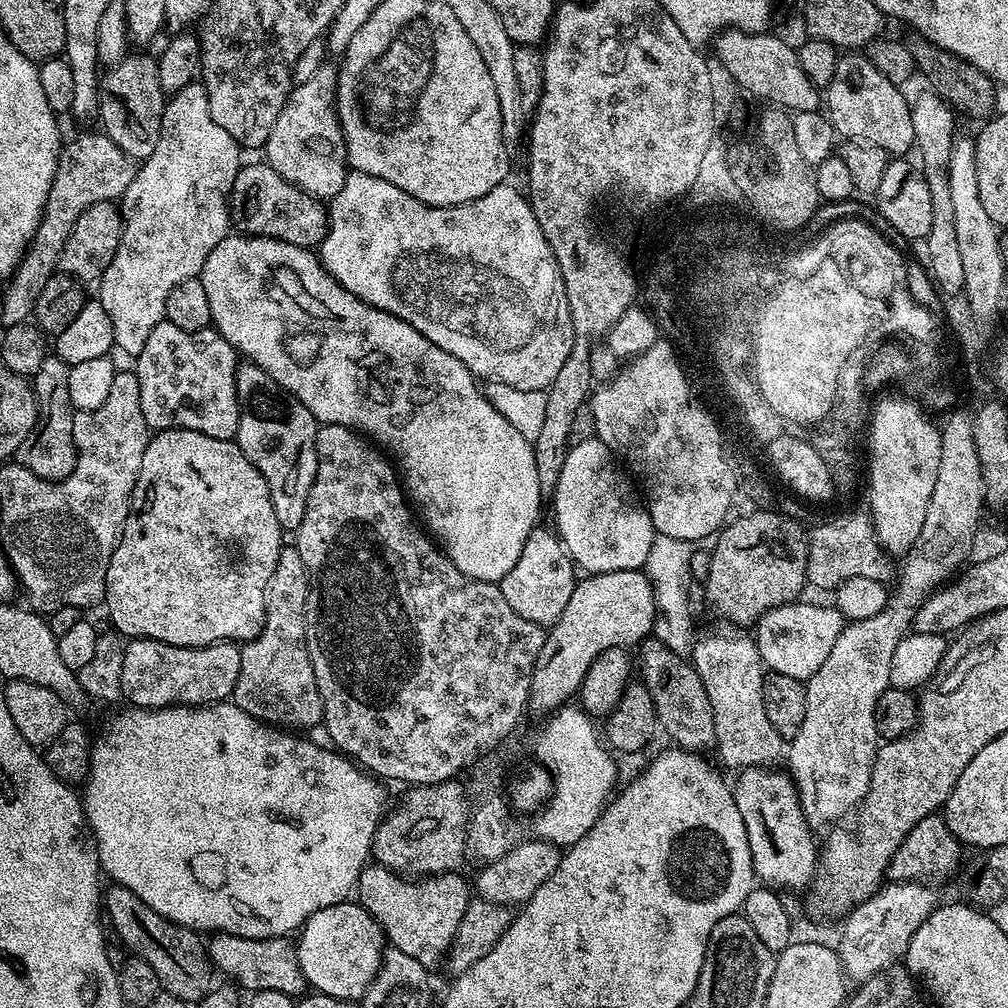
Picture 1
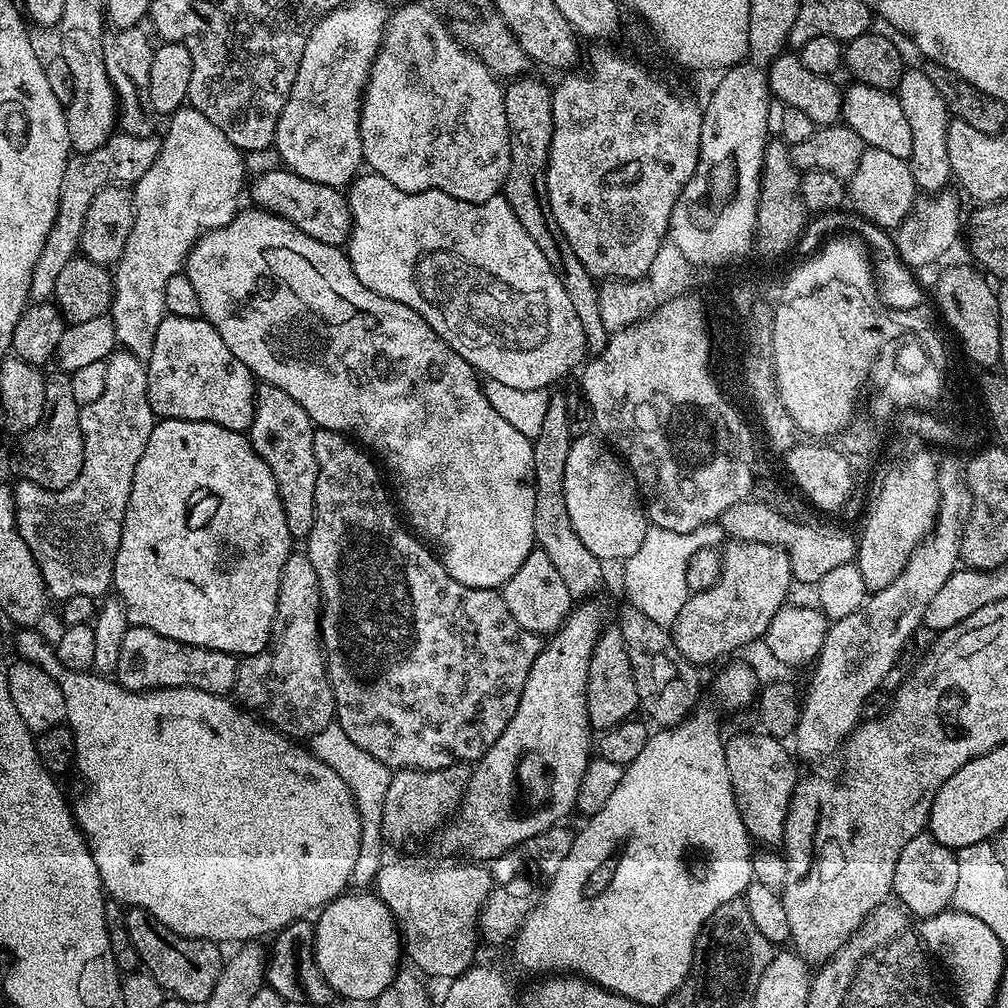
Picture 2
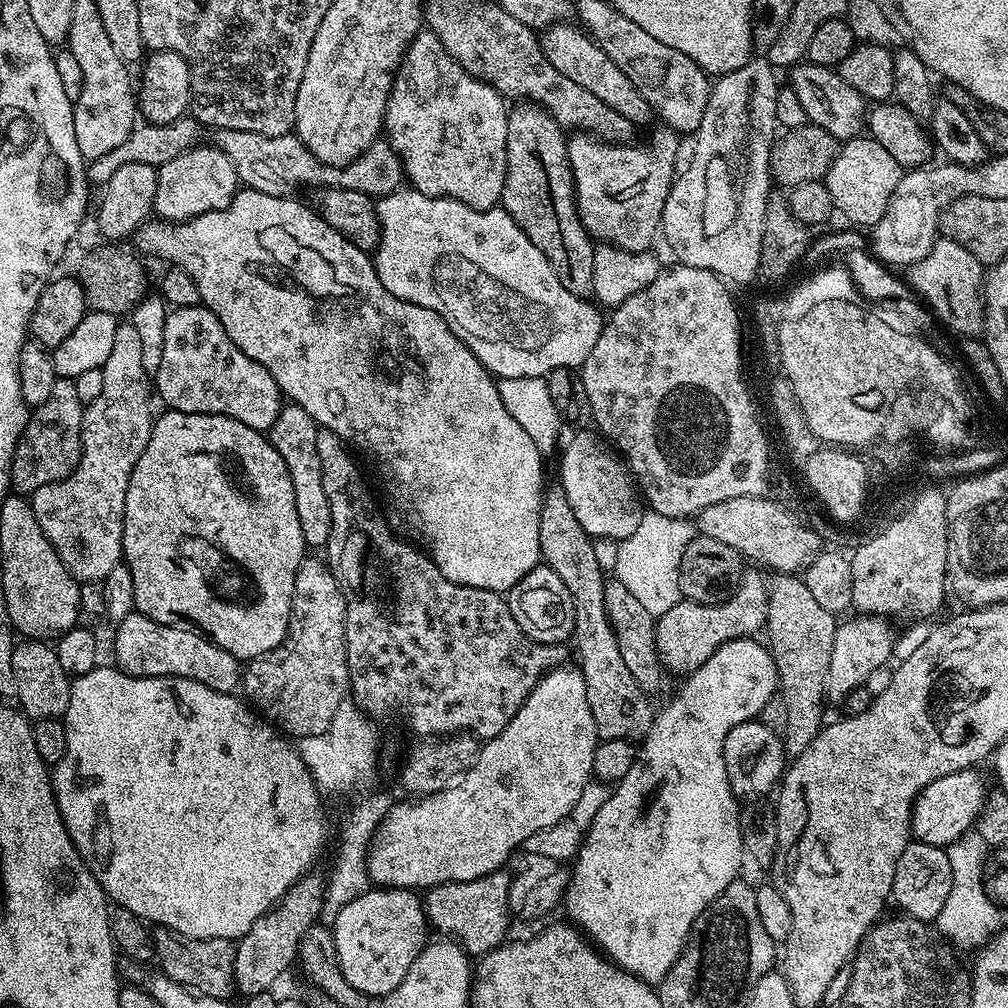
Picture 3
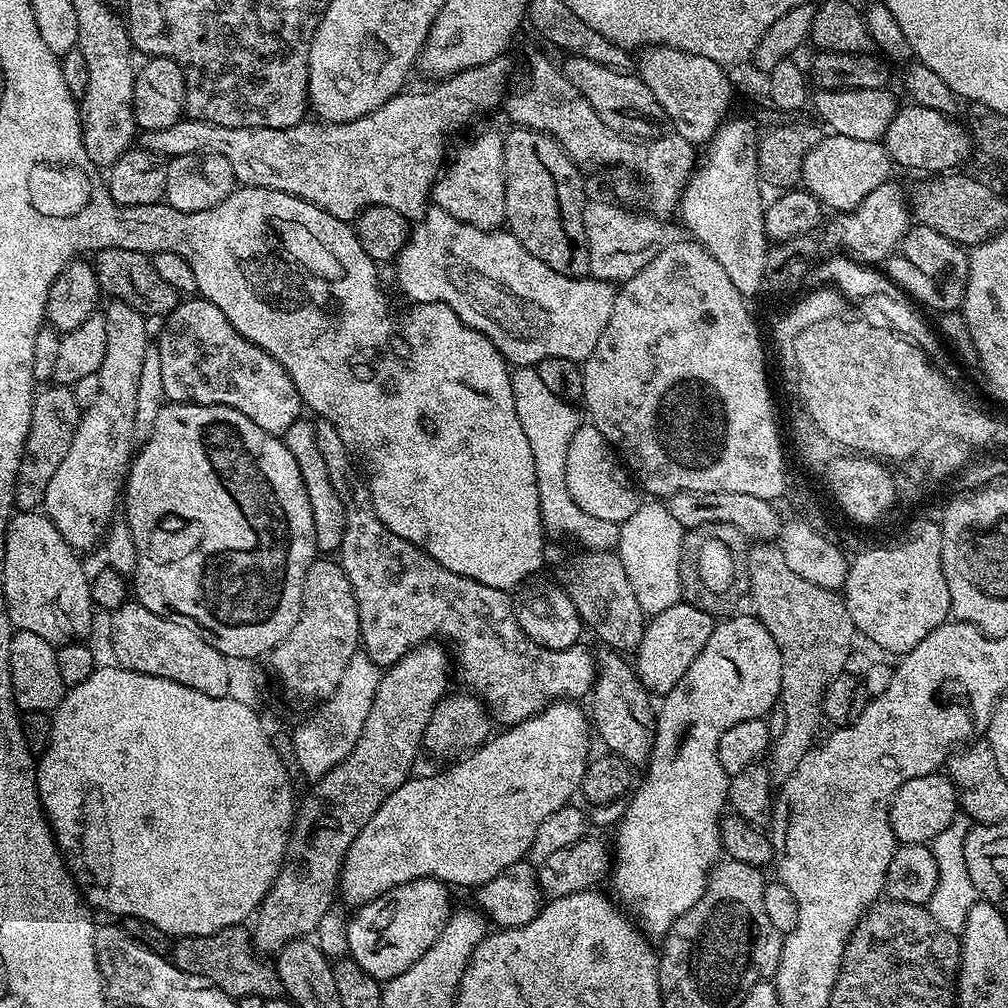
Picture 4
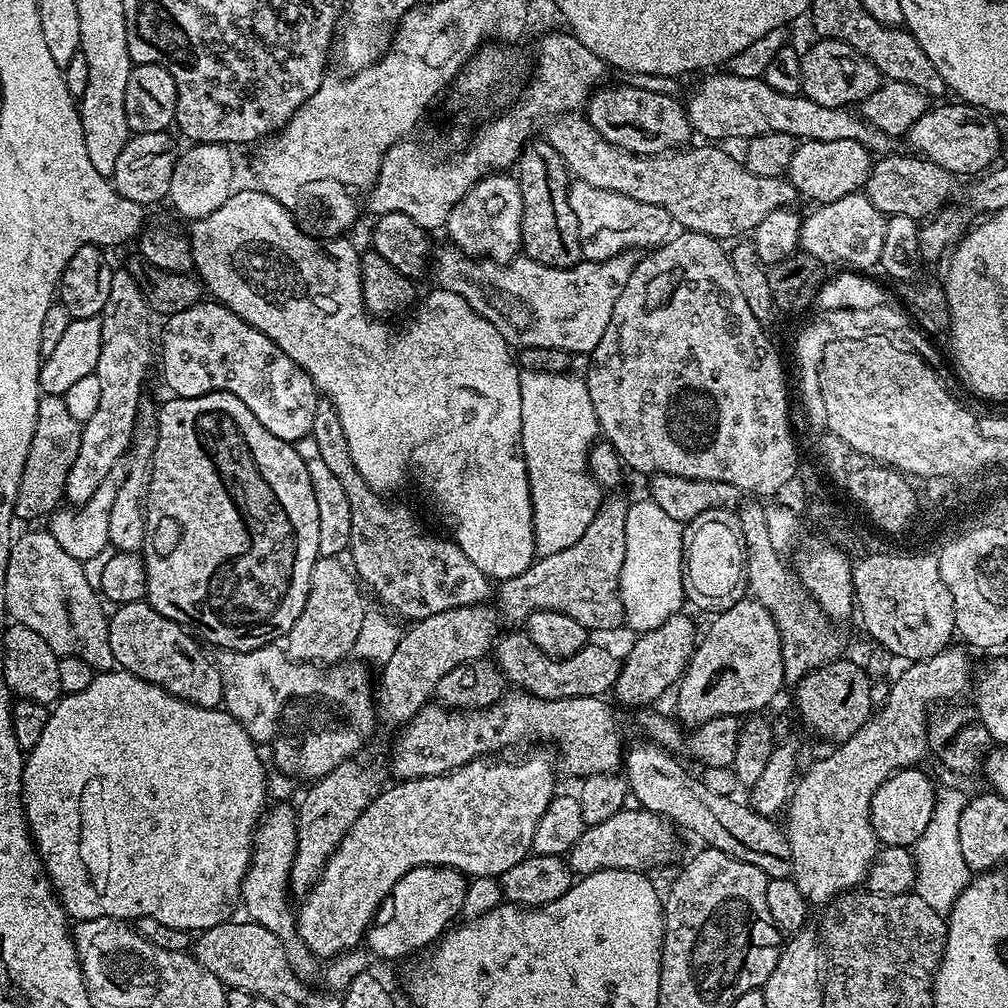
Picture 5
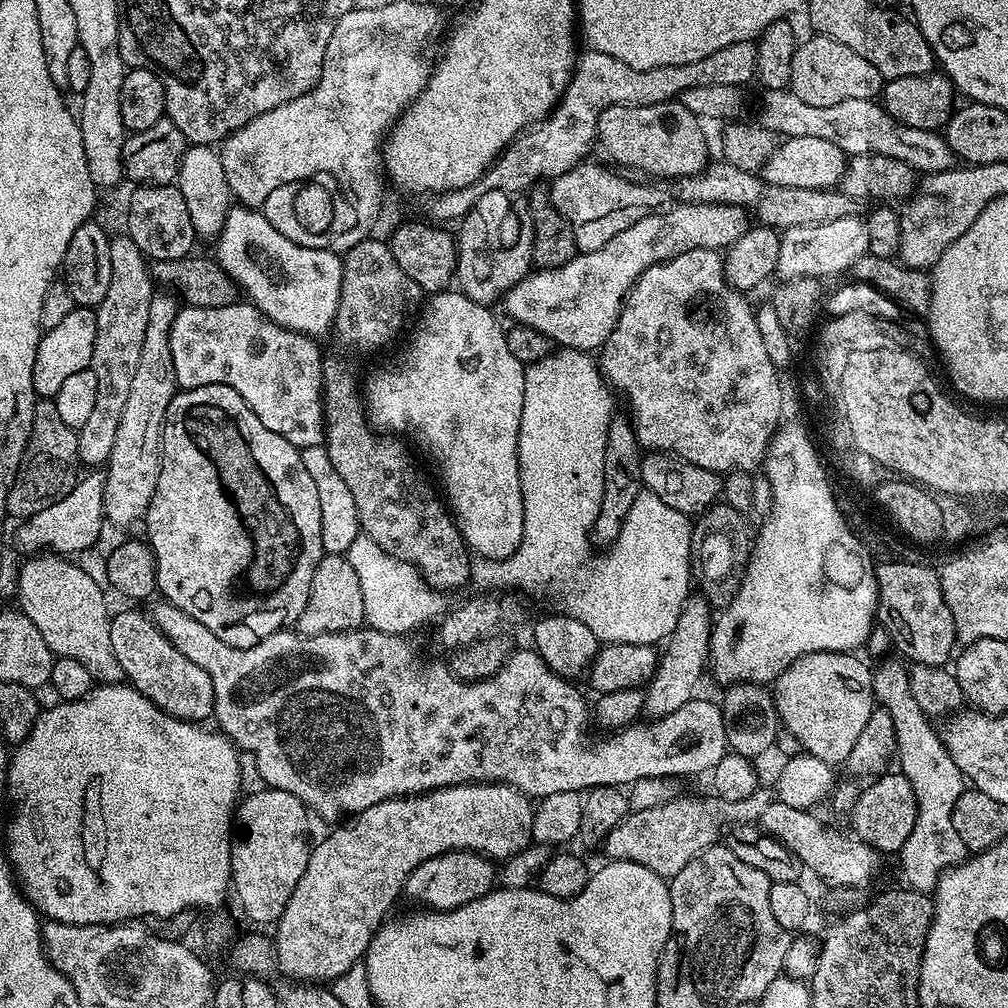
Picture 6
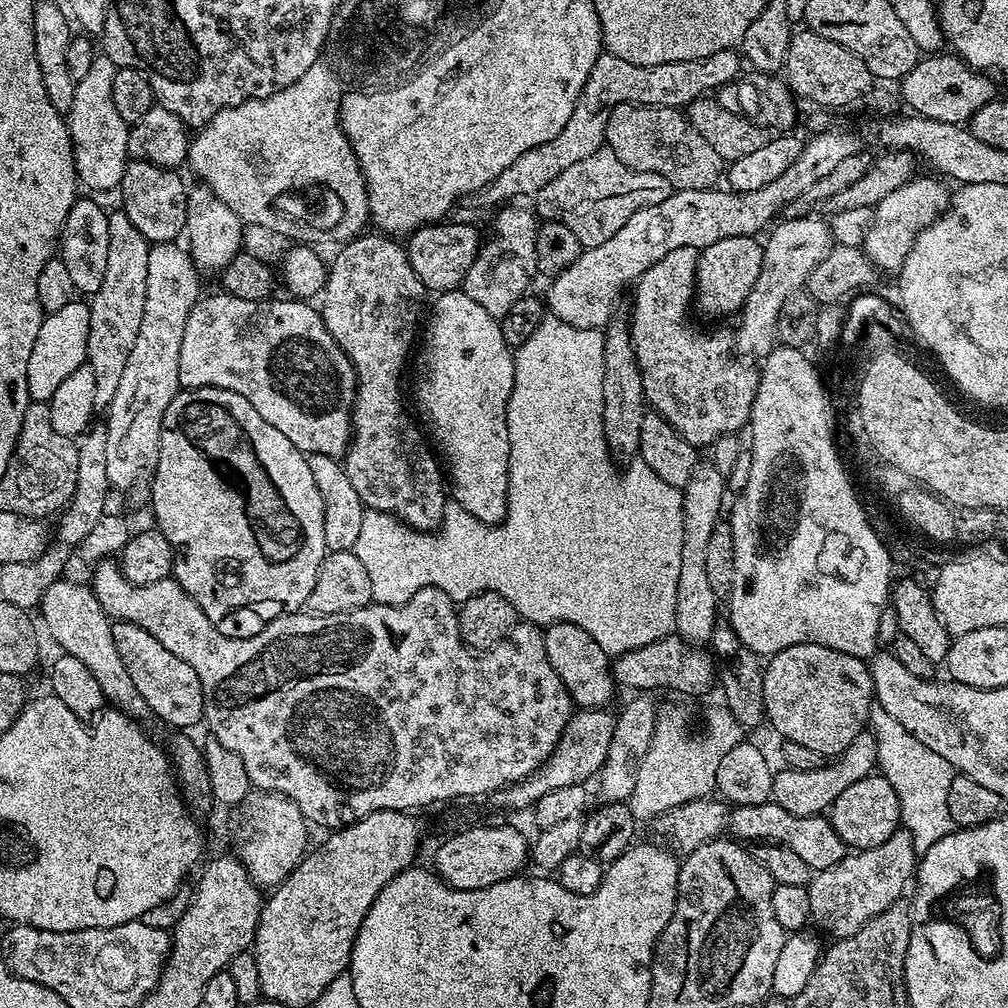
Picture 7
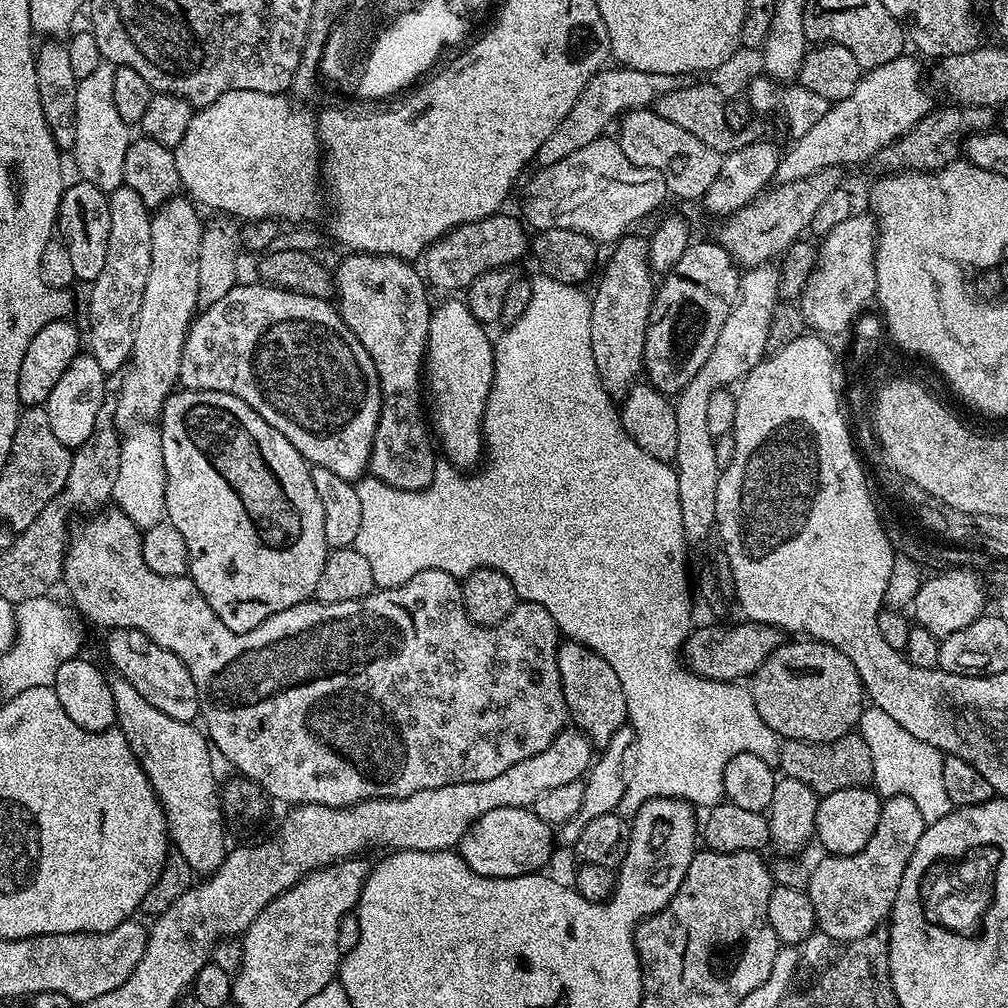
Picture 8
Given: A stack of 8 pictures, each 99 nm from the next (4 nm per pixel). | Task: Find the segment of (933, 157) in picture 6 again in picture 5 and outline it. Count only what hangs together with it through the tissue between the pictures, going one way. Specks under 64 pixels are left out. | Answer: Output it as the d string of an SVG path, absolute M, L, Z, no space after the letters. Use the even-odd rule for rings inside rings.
M727 70L705 75L704 78L705 80L693 90L692 97L686 100L686 107L688 121L699 135L700 132L704 135L705 141L741 140L744 142L753 136L781 132L795 136L800 142L853 140L873 154L884 154L889 151L889 136L873 124L866 123L863 116L848 108L818 106L818 102L802 94L798 96L778 94L778 90L774 90L763 78L758 80L738 78Z

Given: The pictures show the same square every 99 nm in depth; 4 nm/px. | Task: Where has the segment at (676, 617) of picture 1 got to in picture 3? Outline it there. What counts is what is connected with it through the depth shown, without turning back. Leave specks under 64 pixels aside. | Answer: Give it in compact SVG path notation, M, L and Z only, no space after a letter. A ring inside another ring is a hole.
M651 510L645 511L642 522L638 522L638 530L630 534L630 538L619 541L617 548L620 549L616 552L615 579L620 580L622 586L626 586L626 590L630 590L630 594L634 594L634 598L638 598L641 606L650 610L652 616L666 614L666 610L670 610L670 606L674 606L682 598L678 586L678 570L682 566L682 554L686 554L686 546L690 546L690 542L697 535L696 525L691 519L679 520Z

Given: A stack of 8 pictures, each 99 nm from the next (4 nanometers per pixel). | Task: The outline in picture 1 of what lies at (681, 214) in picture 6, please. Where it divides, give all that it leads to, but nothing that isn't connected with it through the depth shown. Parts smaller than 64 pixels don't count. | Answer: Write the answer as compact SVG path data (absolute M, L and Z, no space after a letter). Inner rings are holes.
M349 171L348 177L342 182L342 190L338 190L338 194L330 197L327 209L328 227L324 234L324 241L318 245L318 255L325 270L347 292L378 310L389 312L405 320L410 326L414 326L414 330L430 338L430 342L446 350L446 354L454 354L454 358L462 361L471 370L473 376L481 381L506 382L506 386L518 386L518 390L538 390L539 392L547 390L552 385L558 370L562 370L566 358L570 358L570 350L576 335L556 259L538 226L538 218L534 218L534 210L528 203L528 197L521 189L519 192L512 182L505 182L494 186L490 194L474 202L449 208L435 208L418 202L418 198L410 198L410 194L406 194L406 190L398 190L398 186L390 186L386 178L374 178L365 172Z

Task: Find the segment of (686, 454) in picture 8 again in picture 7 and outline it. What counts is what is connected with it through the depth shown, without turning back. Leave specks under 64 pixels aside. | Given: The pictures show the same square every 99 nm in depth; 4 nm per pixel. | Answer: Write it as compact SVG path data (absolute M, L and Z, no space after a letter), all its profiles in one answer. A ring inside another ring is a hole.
M809 218L787 219L781 219L767 233L769 236L768 240L763 241L762 270L758 270L758 282L754 282L738 316L740 329L735 329L734 332L734 348L744 358L769 356L772 349L777 347L776 331L778 330L778 314L782 302L790 294L798 291L799 284L796 283L799 280L801 283L807 282L811 278L814 268L827 258L828 252L834 245L829 225L825 221L823 224L820 220L808 220ZM700 466L682 490L684 533L682 534L682 570L678 570L675 631L689 644L707 645L711 641L718 617L716 611L718 598L714 594L714 589L710 587L710 577L706 575L706 546L710 543L710 534L714 534L716 525L722 520L720 511L724 508L724 484L726 477L716 468Z

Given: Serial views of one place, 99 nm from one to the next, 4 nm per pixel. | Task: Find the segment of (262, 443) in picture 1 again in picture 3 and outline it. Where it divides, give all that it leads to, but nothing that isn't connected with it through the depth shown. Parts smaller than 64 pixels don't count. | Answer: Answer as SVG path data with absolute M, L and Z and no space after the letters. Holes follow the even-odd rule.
M291 402L280 409L278 418L270 429L270 439L274 450L282 454L286 470L290 470L290 482L294 482L294 506L298 506L298 522L302 522L302 538L309 549L323 549L332 529L330 502L326 502L326 490L322 486L322 461L318 459L318 425L302 406Z

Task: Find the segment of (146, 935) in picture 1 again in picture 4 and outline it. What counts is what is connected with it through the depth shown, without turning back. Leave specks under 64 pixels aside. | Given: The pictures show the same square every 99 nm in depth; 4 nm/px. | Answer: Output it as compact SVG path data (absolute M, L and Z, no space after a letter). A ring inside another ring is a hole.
M235 924L205 936L182 936L173 943L170 955L172 963L195 978L206 978L214 986L233 998L241 996L281 995L282 989L275 967L261 958L252 942L252 933L247 927Z

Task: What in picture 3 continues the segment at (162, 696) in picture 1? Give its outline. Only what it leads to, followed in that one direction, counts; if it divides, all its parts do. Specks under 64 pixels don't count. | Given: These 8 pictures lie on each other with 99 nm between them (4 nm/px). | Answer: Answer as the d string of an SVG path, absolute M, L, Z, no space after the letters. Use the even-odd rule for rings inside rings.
M135 610L115 625L115 667L131 676L177 676L190 678L229 694L235 693L242 684L242 664L234 654L222 650L207 636L188 626L154 622ZM236 688L236 689L235 689Z

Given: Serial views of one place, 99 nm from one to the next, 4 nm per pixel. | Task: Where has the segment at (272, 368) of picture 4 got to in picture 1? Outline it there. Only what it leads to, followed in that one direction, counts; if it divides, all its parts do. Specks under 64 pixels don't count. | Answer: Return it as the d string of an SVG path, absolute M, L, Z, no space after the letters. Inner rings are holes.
M169 320L158 322L158 326L150 330L150 338L146 338L142 354L134 357L134 364L136 364L134 371L138 378L138 391L142 393L142 418L146 418L149 429L185 428L210 434L210 438L231 440L235 437L240 421L240 407L236 393L238 353L215 328L209 326L191 332L178 330L178 326L174 326L174 322Z

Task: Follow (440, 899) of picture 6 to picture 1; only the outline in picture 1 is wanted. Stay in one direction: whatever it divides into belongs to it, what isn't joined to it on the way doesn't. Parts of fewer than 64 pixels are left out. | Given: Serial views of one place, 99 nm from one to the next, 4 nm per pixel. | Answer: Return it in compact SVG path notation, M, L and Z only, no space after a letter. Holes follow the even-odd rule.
M358 902L335 904L315 912L303 928L299 929L299 936L300 940L295 941L296 953L307 987L330 998L359 1001L372 979L378 974L384 957L386 947L384 931L378 926L376 919Z

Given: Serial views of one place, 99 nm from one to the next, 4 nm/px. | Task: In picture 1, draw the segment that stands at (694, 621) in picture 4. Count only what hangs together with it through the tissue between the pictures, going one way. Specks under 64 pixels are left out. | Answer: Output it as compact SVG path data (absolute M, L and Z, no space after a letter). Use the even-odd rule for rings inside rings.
M752 510L749 516L740 516L737 520L735 518L729 519L715 537L714 543L716 545L710 548L710 574L706 581L706 587L708 587L708 600L712 603L713 610L720 615L719 619L721 621L741 626L752 626L755 625L760 616L766 614L768 611L801 599L802 594L800 594L800 591L806 588L808 578L806 574L806 562L808 561L808 536L806 535L806 528L804 532L803 526L798 521L791 520L788 516L779 516L778 513L779 511L776 510Z

